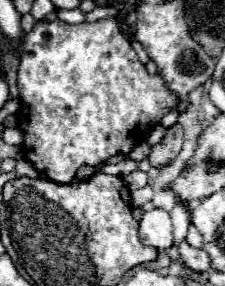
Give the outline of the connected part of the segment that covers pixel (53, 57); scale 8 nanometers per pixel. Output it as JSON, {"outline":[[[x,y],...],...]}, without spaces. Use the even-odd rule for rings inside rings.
{"outline":[[[114,18],[82,24],[36,22],[32,32],[22,38],[18,90],[22,100],[18,112],[18,128],[24,134],[22,154],[38,172],[58,184],[70,184],[80,166],[98,166],[112,156],[128,156],[168,112],[190,110],[190,102],[172,92],[160,74],[148,74]]]}

